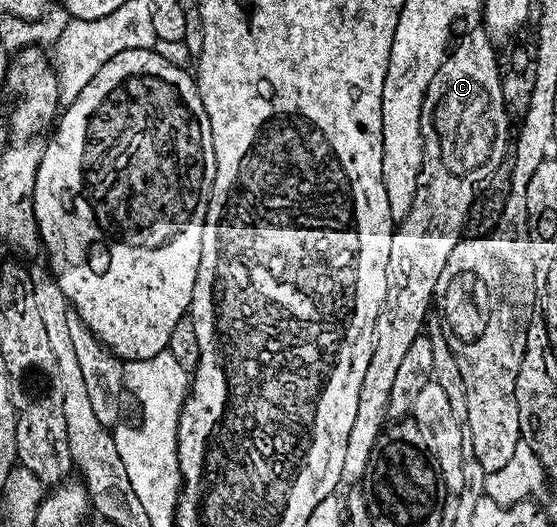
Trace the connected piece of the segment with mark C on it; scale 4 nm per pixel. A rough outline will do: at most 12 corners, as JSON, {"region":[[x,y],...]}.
{"region":[[455,41],[424,95],[424,160],[342,481],[369,471],[464,219],[510,152],[498,52]]}

